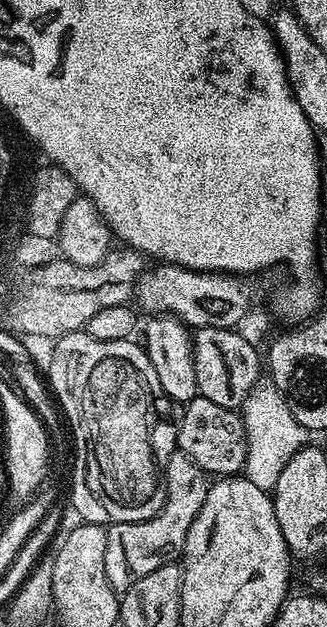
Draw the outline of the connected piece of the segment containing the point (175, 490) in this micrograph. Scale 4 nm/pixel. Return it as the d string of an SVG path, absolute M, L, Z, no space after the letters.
M180 448L174 449L174 454L165 462L165 470L163 466L166 500L160 512L142 522L112 523L105 531L107 552L103 556L103 568L107 568L107 580L113 590L129 590L131 584L143 580L143 576L155 572L155 568L163 568L184 551L187 532L191 532L191 524L195 524L203 500L207 500L210 485L210 475Z

